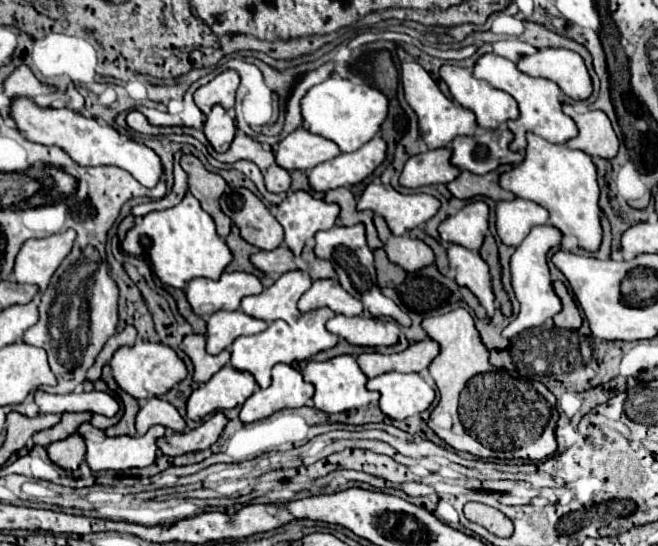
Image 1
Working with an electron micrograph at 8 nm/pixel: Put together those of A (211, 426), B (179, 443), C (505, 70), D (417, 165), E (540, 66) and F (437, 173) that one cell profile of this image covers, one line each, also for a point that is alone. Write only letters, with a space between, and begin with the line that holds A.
A B
C
D F
E

